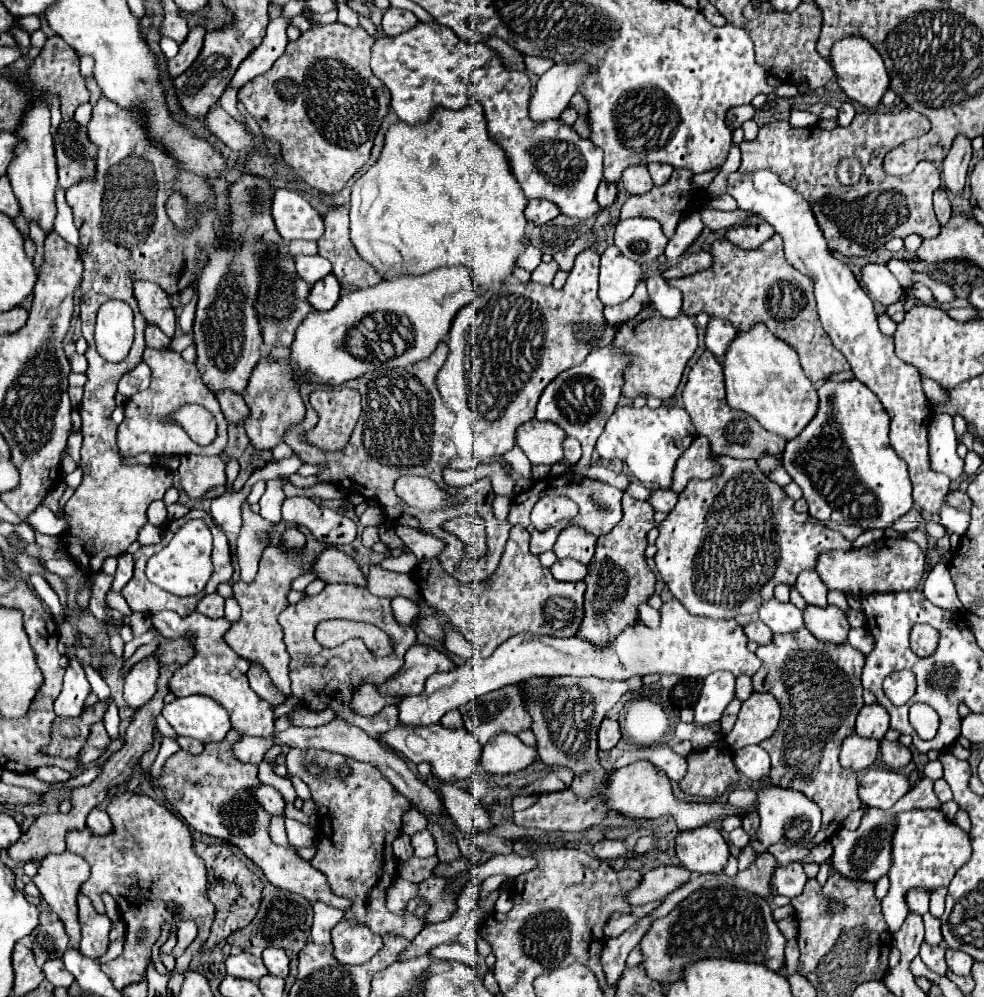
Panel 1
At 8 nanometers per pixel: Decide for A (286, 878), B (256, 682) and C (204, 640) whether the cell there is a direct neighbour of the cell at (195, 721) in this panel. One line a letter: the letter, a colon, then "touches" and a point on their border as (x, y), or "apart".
A: touches (220, 740)
B: apart
C: touches (213, 700)

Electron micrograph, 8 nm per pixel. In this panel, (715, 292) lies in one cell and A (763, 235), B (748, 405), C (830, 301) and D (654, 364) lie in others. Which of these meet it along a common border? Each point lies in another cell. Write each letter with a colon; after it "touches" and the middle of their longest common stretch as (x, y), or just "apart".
A: touches (748, 248)
B: touches (775, 336)
C: touches (814, 299)
D: touches (687, 315)

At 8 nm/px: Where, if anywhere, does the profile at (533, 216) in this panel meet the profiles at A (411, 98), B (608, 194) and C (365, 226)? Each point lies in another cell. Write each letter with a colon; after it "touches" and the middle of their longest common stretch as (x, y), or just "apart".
A: touches (548, 200)
B: apart
C: touches (524, 213)

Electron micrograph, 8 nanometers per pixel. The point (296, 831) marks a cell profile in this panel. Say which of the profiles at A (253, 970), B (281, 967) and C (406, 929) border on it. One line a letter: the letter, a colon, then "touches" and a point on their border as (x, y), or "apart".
A: apart
B: apart
C: touches (316, 840)

